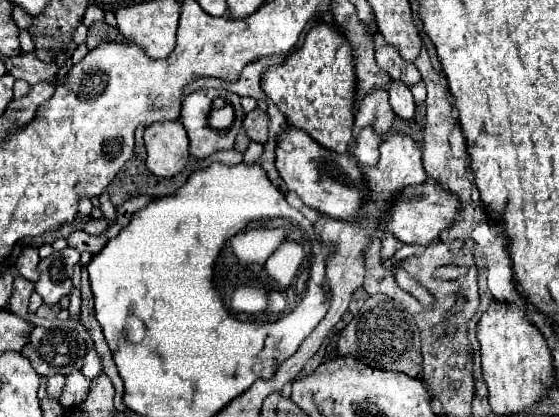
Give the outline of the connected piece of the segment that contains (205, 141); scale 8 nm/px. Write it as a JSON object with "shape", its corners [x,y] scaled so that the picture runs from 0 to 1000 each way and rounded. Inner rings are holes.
{"shape":[[[356,213],[356,218],[342,223],[342,228],[335,228],[331,242],[327,242],[327,261],[324,261],[324,295],[331,300],[335,324],[338,324],[338,338],[342,338],[342,348],[338,348],[338,367],[342,367],[345,376],[352,376],[352,381],[367,381],[367,376],[381,372],[385,362],[417,357],[417,338],[420,338],[424,314],[431,309],[435,281],[438,281],[438,271],[435,271],[435,261],[431,261],[428,228],[410,223],[410,218],[403,218],[403,213]],[[385,237],[395,237],[395,242],[410,247],[410,252],[420,261],[420,290],[417,290],[417,300],[413,300],[410,309],[392,314],[392,309],[381,309],[381,305],[374,300],[374,271],[381,266],[381,247],[385,247]]]}

